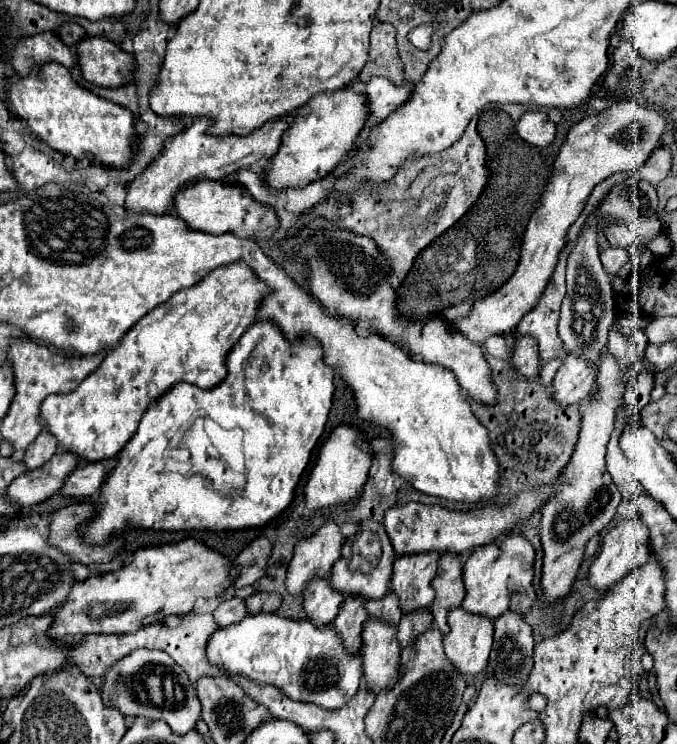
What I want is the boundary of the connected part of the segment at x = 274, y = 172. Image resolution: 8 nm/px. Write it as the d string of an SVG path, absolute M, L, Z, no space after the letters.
M354 85L312 97L310 105L304 105L296 111L294 123L284 133L280 151L274 155L272 167L266 171L268 185L276 191L284 191L324 179L336 165L340 165L340 161L352 155L362 129L368 125L368 119L368 97L364 93L356 93Z

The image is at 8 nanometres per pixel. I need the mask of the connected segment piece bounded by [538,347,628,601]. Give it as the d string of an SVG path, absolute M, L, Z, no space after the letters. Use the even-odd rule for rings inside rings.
M608 347L600 353L600 371L596 379L596 387L588 397L588 407L582 417L582 431L572 453L572 459L562 475L560 491L554 499L550 499L540 511L540 539L544 549L544 567L542 567L542 589L548 601L564 597L570 591L570 585L578 573L578 567L584 557L584 547L588 539L600 533L616 515L616 507L620 503L620 491L612 483L612 477L606 469L606 447L610 435L614 431L616 411L624 405L624 393L628 381L622 379L624 369L620 361L608 351Z

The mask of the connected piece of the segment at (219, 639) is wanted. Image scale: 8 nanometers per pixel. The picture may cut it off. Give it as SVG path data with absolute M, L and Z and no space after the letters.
M258 613L246 615L240 623L220 627L206 645L206 657L212 665L220 667L228 675L242 675L258 685L272 685L286 693L294 701L316 703L320 707L338 709L350 701L350 697L358 691L362 679L360 657L344 657L344 647L340 645L340 637L332 633L332 625L318 629L310 621L294 621L284 619L274 613Z

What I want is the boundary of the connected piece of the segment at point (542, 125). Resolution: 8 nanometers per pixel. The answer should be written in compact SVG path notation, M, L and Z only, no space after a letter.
M526 111L520 117L516 129L524 141L528 141L530 145L536 145L536 147L550 145L550 137L554 137L554 133L556 133L556 125L542 111Z

